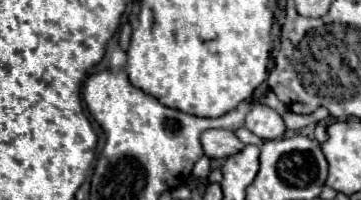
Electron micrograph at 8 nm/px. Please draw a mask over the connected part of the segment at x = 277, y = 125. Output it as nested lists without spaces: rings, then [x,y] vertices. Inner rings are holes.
[[[257,105],[249,115],[247,115],[247,119],[245,119],[245,127],[249,129],[249,131],[253,131],[257,137],[261,137],[261,139],[279,139],[279,137],[283,137],[285,135],[285,131],[287,131],[287,127],[285,127],[285,123],[283,123],[283,117],[275,111],[275,109],[271,109],[271,107],[267,107],[267,105]]]

